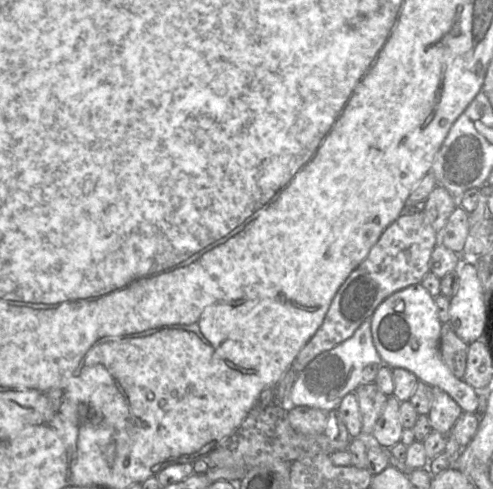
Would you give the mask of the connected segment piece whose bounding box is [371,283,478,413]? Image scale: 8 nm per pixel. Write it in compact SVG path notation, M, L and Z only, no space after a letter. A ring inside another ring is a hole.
M421 283L413 284L394 292L377 307L371 316L372 340L385 365L412 372L420 381L449 394L463 412L475 413L477 391L463 379L455 377L442 360L441 325L434 297Z

